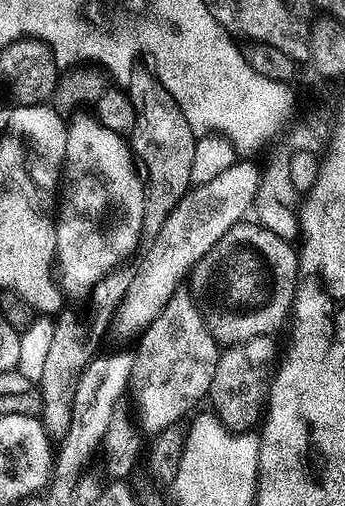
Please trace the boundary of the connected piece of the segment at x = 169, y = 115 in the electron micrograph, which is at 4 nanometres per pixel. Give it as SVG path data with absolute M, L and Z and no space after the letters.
M150 71L140 72L133 72L126 86L126 92L133 103L136 116L134 127L130 132L133 158L138 162L149 186L151 184L191 186L197 130L192 129L190 123L186 123L186 115L182 115L170 91L166 91Z

